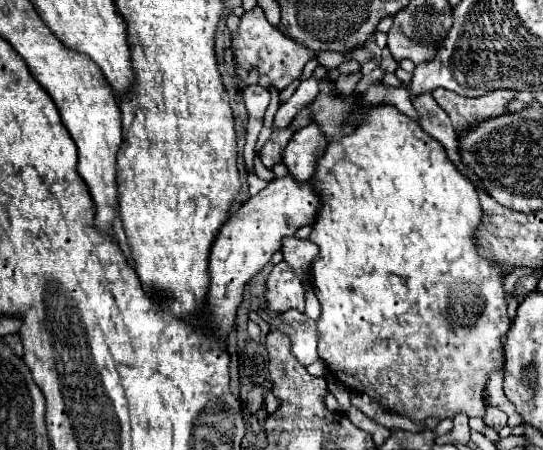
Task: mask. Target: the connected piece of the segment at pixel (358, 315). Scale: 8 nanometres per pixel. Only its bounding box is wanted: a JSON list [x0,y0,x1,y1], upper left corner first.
[309,77,509,427]

